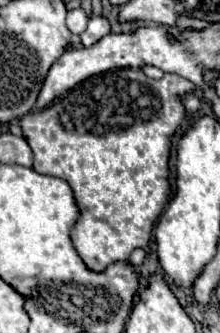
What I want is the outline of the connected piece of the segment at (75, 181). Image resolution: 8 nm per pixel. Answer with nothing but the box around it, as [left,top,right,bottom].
[20,69,194,271]

